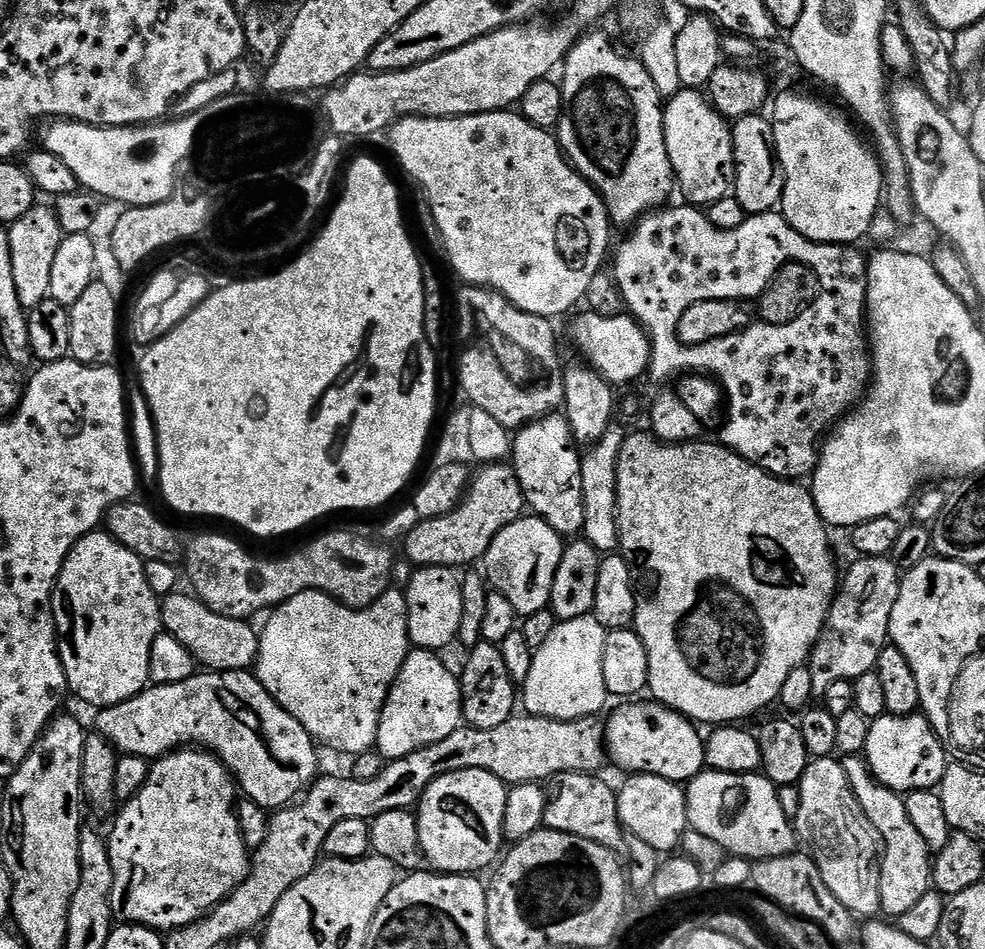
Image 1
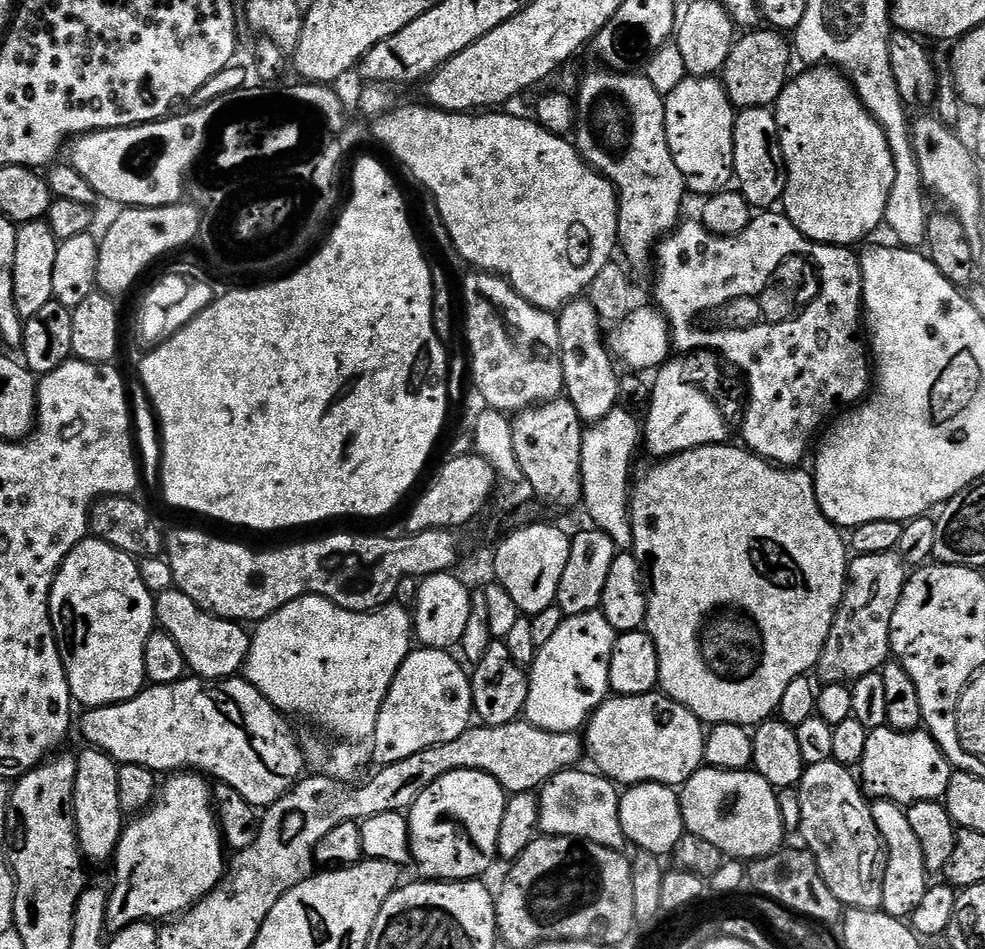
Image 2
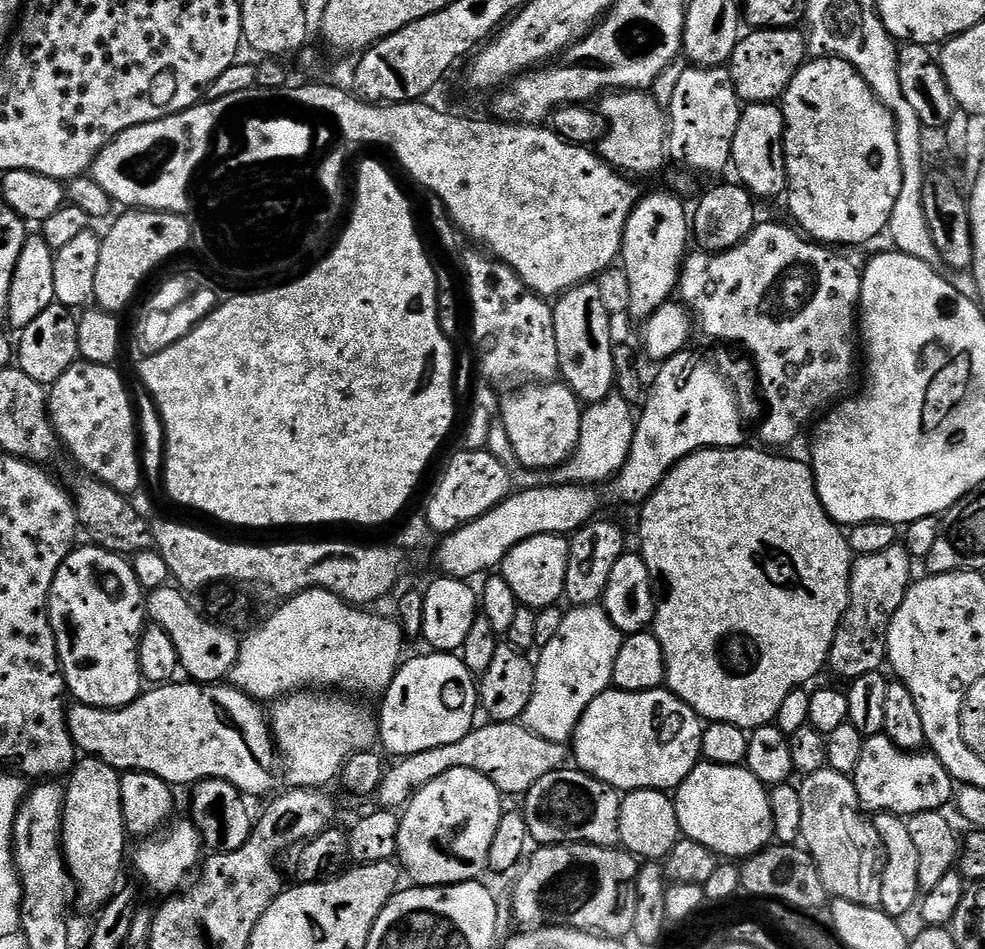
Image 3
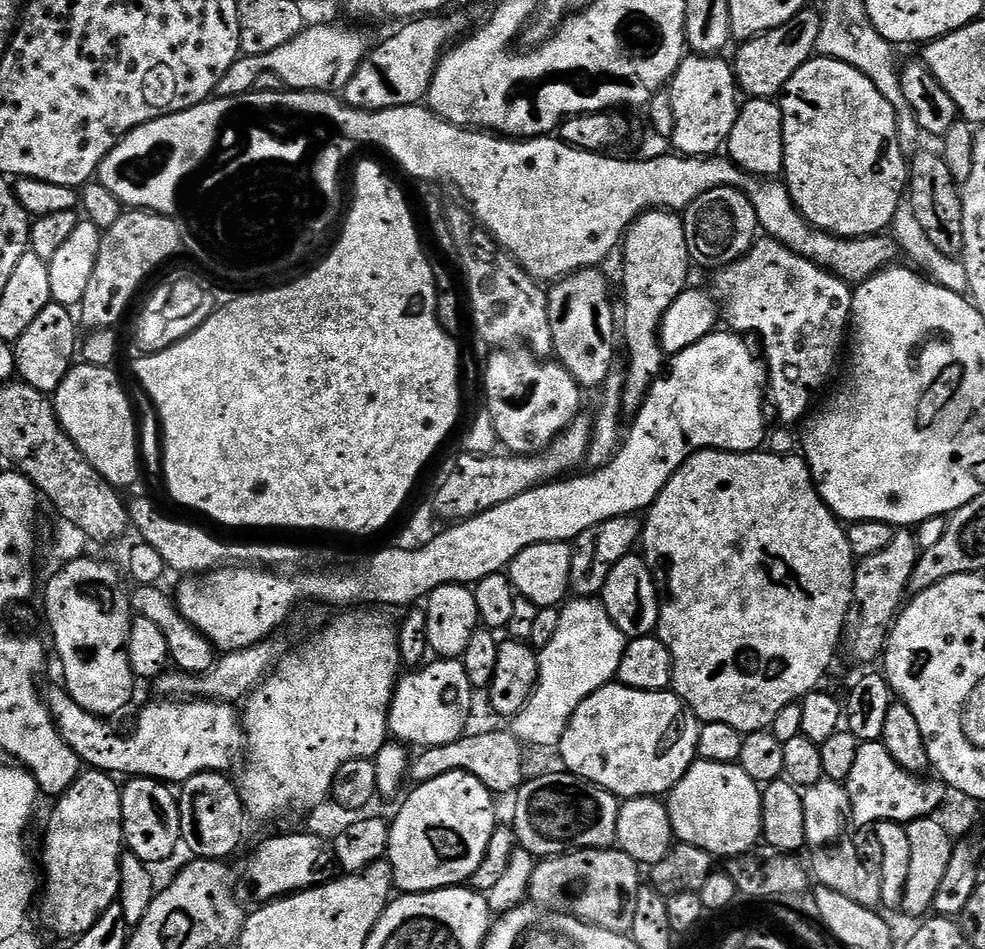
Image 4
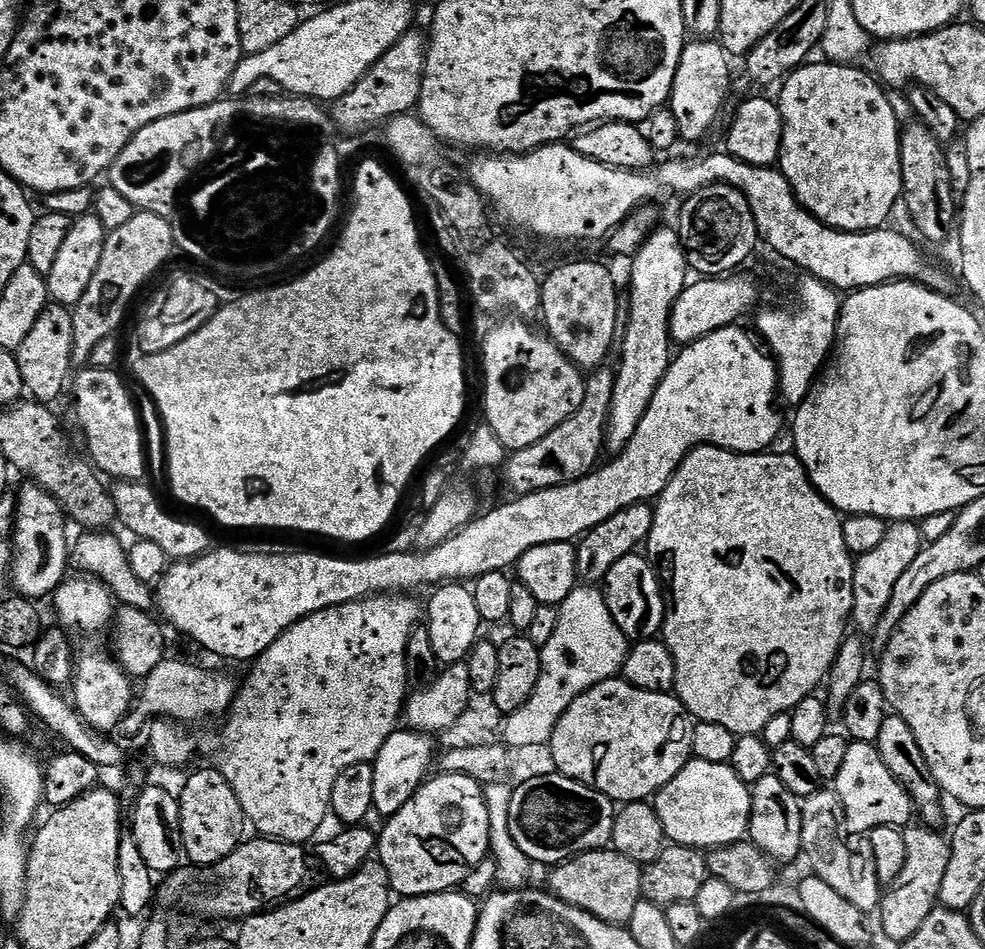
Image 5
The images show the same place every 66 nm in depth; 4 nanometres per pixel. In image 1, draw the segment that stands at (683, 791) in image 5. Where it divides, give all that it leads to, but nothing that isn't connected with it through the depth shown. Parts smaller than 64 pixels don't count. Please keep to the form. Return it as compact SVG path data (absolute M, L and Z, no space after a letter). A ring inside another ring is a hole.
M705 770L687 781L686 791L688 793L688 823L691 831L706 834L706 838L718 842L718 846L722 846L729 857L755 862L789 856L791 852L797 851L796 832L792 829L793 821L786 814L786 810L782 810L777 785L770 783L767 776L755 772L747 772L743 776L733 772Z

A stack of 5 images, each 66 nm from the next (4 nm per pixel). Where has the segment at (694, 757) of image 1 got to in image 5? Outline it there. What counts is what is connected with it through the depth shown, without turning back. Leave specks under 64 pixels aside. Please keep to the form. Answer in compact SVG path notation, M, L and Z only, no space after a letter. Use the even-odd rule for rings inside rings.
M623 678L602 681L586 690L570 705L552 735L550 751L555 771L574 778L621 805L635 804L655 797L687 766L692 754L694 717L686 710L679 696L666 692L647 692Z

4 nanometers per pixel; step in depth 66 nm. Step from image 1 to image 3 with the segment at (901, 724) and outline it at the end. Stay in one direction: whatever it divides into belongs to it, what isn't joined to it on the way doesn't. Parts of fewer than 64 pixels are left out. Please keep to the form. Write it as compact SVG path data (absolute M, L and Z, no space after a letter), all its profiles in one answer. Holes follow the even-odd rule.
M886 735L870 736L862 746L856 771L851 775L860 799L861 809L868 814L893 812L909 817L916 812L939 812L954 800L954 781L942 762L931 751L904 752Z

